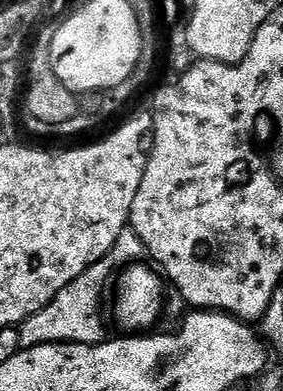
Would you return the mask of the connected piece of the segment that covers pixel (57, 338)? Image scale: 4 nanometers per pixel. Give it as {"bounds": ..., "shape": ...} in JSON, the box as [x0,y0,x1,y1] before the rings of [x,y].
{"bounds":[20,227,146,349],"shape":[[[132,227],[125,229],[119,239],[115,239],[115,247],[102,261],[87,267],[79,279],[67,283],[43,311],[31,315],[20,325],[21,348],[30,349],[40,345],[100,345],[106,340],[105,333],[105,292],[110,292],[115,278],[125,266],[140,262],[146,256],[145,244],[135,235]]]}

